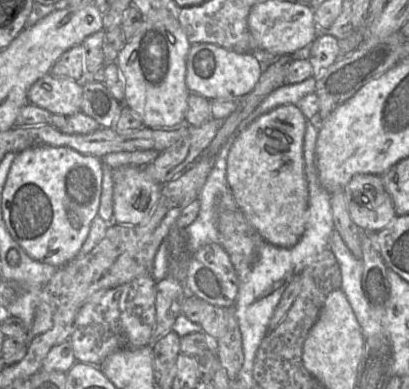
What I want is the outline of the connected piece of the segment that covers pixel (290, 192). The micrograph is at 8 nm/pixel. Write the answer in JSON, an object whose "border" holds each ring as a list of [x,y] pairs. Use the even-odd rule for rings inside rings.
{"border":[[[296,105],[279,106],[241,131],[227,155],[227,182],[239,209],[266,242],[281,248],[299,242],[308,219],[309,191],[303,161],[307,122]]]}

